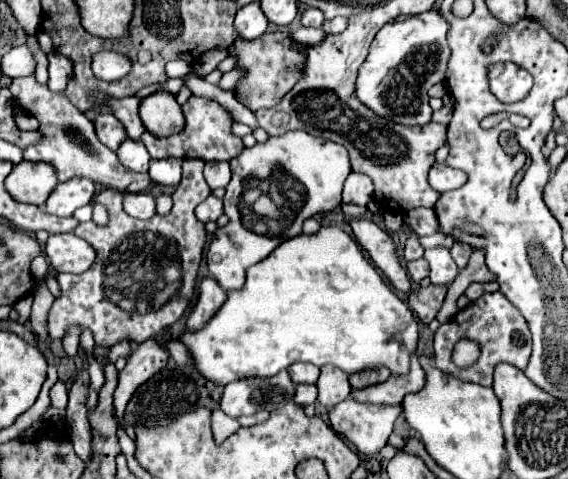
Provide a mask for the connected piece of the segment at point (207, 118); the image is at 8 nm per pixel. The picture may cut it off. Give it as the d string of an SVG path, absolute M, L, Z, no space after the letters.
M191 96L187 100L187 104L183 106L183 114L185 114L185 130L167 138L157 138L149 132L143 134L143 144L147 146L151 158L201 158L201 160L231 160L233 156L237 156L245 146L241 142L241 138L231 134L231 124L233 118L231 114L219 106L215 100L211 98L203 98L203 96Z

